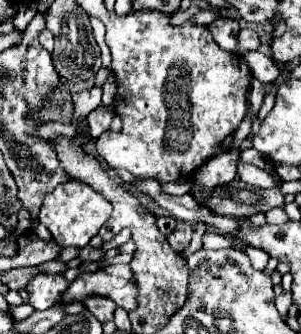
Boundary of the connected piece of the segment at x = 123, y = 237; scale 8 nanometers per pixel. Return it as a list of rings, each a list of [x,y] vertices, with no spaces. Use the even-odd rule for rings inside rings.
[[[128,228],[123,229],[115,238],[109,242],[103,243],[103,249],[109,251],[112,248],[118,248],[131,240],[131,231]]]

